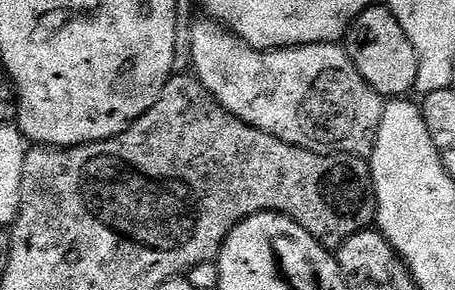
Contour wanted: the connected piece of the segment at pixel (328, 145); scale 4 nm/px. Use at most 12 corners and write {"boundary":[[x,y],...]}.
{"boundary":[[204,18],[192,68],[229,114],[371,157],[385,101],[339,43],[261,50]]}

